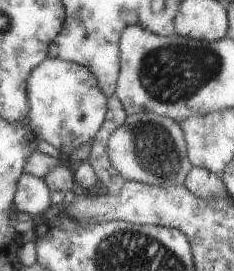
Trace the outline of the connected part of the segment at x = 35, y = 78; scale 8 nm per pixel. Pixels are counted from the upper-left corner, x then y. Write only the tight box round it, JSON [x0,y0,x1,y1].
[26,56,106,156]

